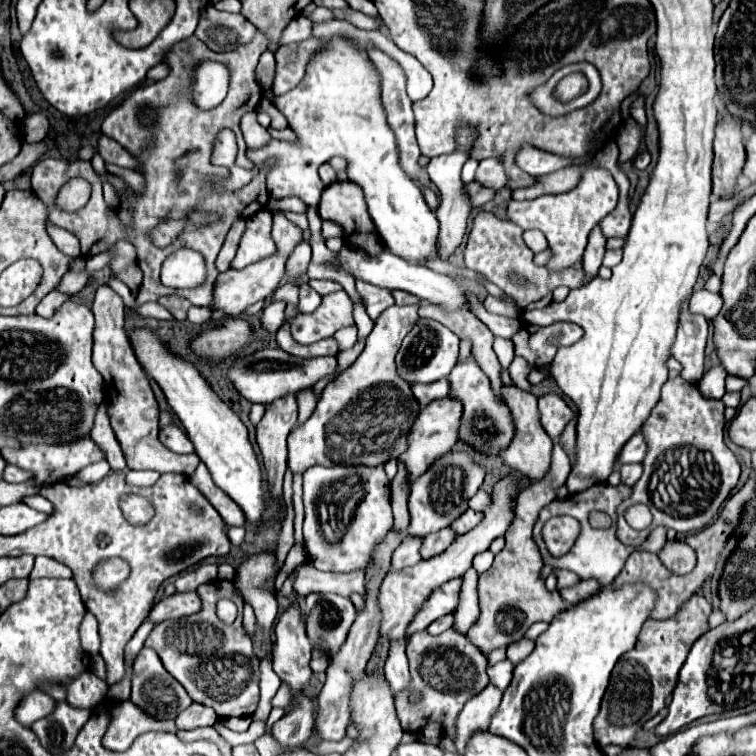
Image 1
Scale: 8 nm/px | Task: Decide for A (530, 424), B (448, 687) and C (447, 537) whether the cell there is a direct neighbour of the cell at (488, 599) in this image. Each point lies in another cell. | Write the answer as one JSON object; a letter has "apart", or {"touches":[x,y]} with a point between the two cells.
{"A":{"touches":[551,459]},"B":{"touches":[474,645]},"C":"apart"}

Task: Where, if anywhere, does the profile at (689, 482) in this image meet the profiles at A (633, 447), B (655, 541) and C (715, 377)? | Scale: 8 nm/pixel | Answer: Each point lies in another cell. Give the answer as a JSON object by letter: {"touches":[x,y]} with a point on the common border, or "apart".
{"A":{"touches":[646,444]},"B":{"touches":[649,532]},"C":{"touches":[699,390]}}

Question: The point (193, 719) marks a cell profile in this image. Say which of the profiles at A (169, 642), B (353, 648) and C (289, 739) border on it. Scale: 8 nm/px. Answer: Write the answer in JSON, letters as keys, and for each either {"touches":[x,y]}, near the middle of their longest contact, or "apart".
{"A":{"touches":[209,707]},"B":"apart","C":"apart"}

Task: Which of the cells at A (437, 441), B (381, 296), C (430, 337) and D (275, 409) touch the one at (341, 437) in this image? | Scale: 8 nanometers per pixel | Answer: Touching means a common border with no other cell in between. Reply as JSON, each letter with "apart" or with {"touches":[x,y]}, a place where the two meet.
{"A":{"touches":[410,433]},"B":{"touches":[383,311]},"C":{"touches":[399,350]},"D":{"touches":[286,446]}}

